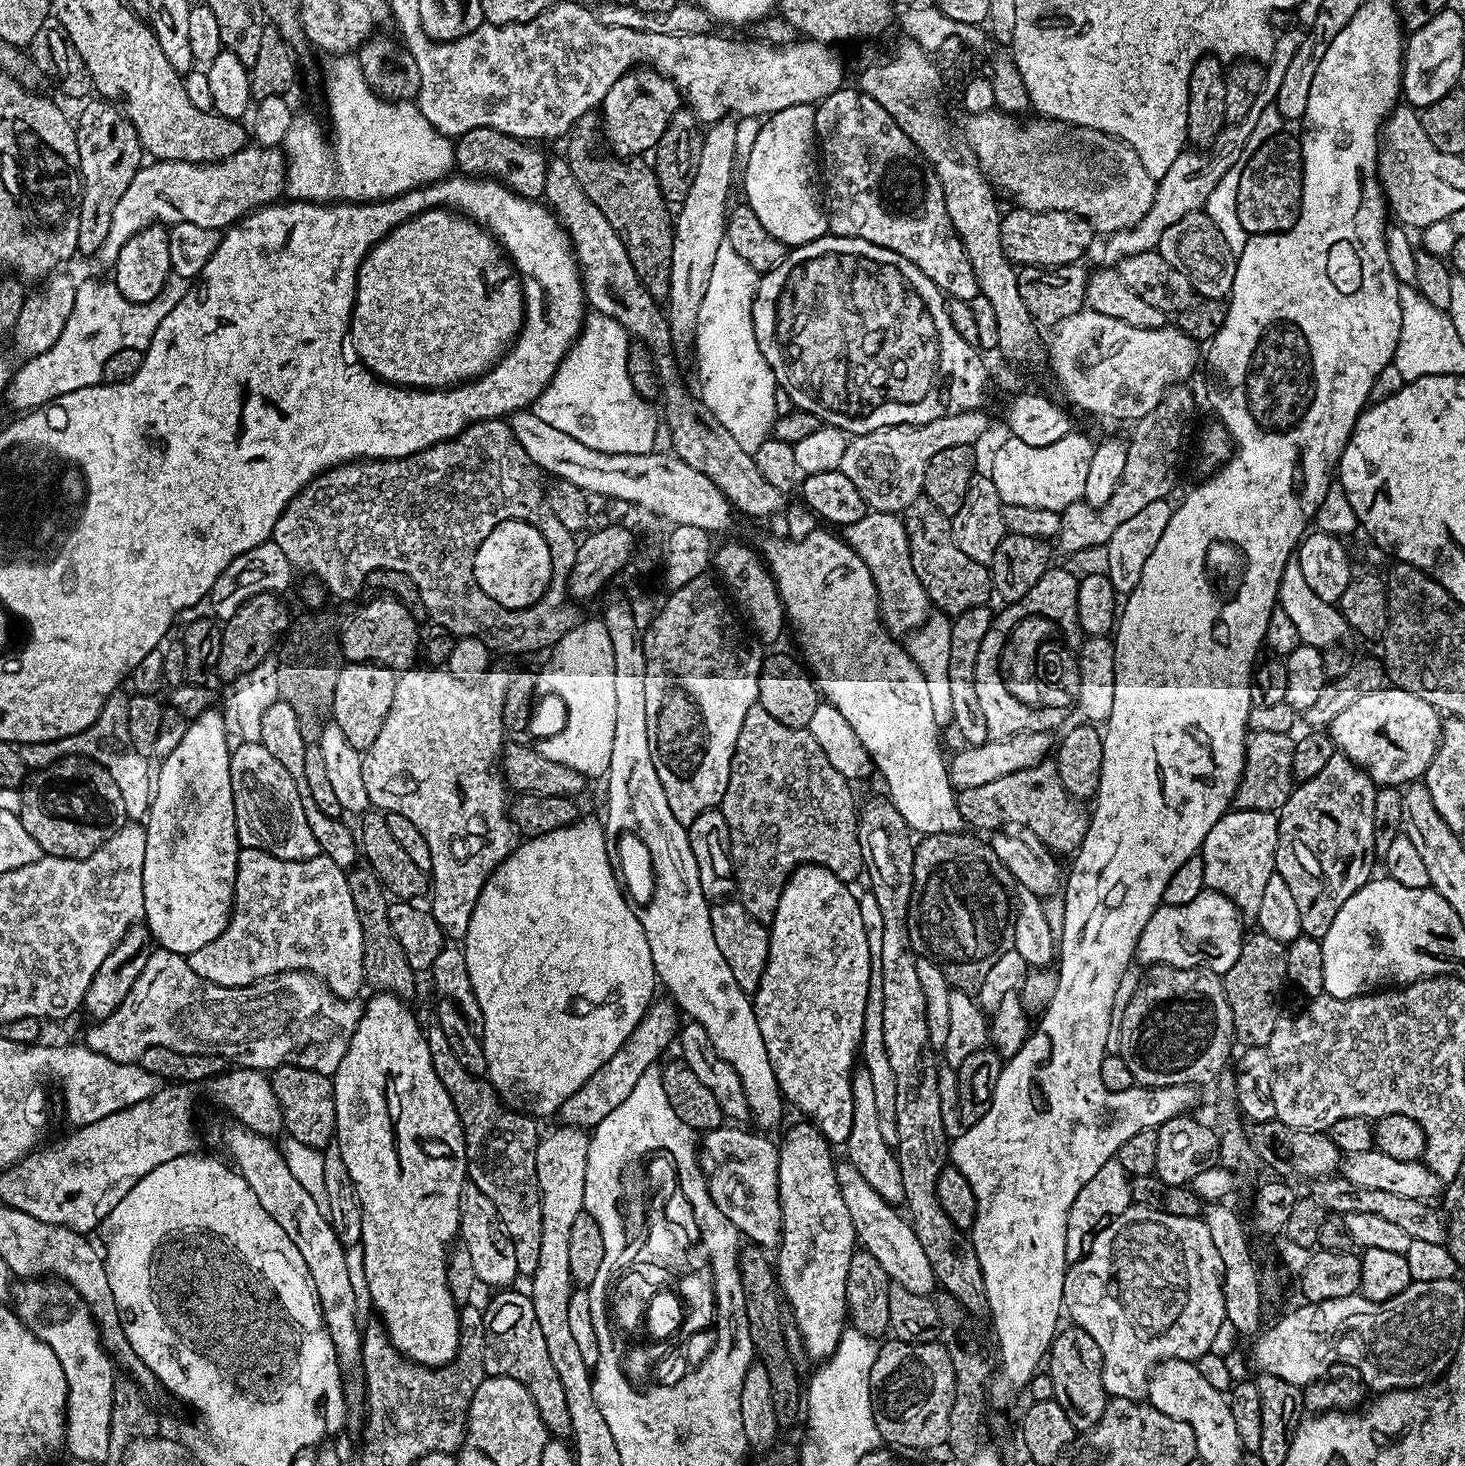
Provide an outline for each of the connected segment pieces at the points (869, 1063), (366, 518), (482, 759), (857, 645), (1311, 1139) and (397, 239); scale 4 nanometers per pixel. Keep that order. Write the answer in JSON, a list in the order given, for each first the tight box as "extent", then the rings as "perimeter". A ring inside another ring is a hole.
[{"extent":[858,891,898,1145],"perimeter":[[[872,891],[864,892],[859,897],[862,910],[862,926],[866,926],[866,938],[870,946],[872,969],[870,970],[870,990],[866,998],[866,1018],[862,1030],[862,1042],[858,1049],[859,1059],[863,1068],[870,1074],[870,1083],[874,1085],[874,1099],[878,1109],[878,1126],[882,1130],[882,1138],[886,1142],[896,1145],[898,1142],[898,1090],[894,1083],[894,1070],[890,1066],[890,1057],[886,1055],[886,1034],[882,1034],[882,910],[878,910],[878,898],[874,898]]]},{"extent":[271,419,580,654],"perimeter":[[[503,419],[480,420],[470,424],[452,439],[412,456],[397,460],[361,458],[340,464],[337,468],[329,468],[315,476],[304,491],[288,503],[286,510],[282,510],[278,522],[274,522],[271,540],[282,546],[282,554],[290,558],[293,569],[305,568],[313,572],[317,576],[313,577],[319,581],[325,593],[329,597],[337,596],[340,600],[354,599],[374,570],[402,570],[414,582],[414,586],[418,586],[431,623],[441,624],[457,638],[478,638],[495,651],[497,648],[500,652],[526,654],[544,648],[551,649],[580,622],[579,607],[568,601],[567,595],[570,570],[577,556],[577,537],[575,533],[568,532],[566,526],[558,522],[558,518],[554,518],[542,471],[515,440]],[[508,520],[534,528],[558,558],[551,591],[536,609],[529,612],[518,610],[518,606],[502,604],[490,592],[480,592],[472,578],[474,548],[494,524]]]},{"extent":[362,666,520,942],"perimeter":[[[413,666],[397,675],[394,702],[390,702],[390,714],[386,714],[386,722],[382,722],[382,730],[379,732],[378,738],[374,738],[374,746],[370,746],[367,752],[363,753],[362,782],[366,782],[368,803],[373,809],[384,814],[390,812],[406,814],[406,818],[410,818],[410,822],[414,822],[414,826],[421,831],[422,838],[426,839],[431,856],[430,897],[432,896],[432,905],[430,905],[430,911],[435,921],[438,922],[438,926],[441,926],[445,937],[449,941],[460,942],[463,941],[466,930],[469,929],[469,920],[473,916],[474,906],[477,905],[485,882],[492,876],[494,869],[520,843],[518,830],[510,817],[510,796],[506,791],[506,781],[498,771],[498,761],[501,759],[506,743],[506,733],[502,722],[502,706],[506,698],[509,673],[492,666],[483,676],[471,681],[459,680],[455,674],[440,666],[420,667]]]},{"extent":[762,530,965,836],"perimeter":[[[815,530],[808,537],[801,540],[791,540],[789,538],[779,540],[776,536],[768,536],[764,540],[762,558],[768,565],[772,578],[776,582],[776,591],[780,593],[780,600],[784,603],[787,619],[790,621],[791,627],[793,624],[796,627],[797,634],[800,635],[800,648],[804,651],[805,656],[803,656],[803,659],[816,681],[817,689],[823,699],[835,706],[838,714],[842,714],[842,718],[846,718],[846,722],[850,722],[850,726],[859,738],[860,744],[868,751],[875,771],[877,773],[880,771],[884,775],[884,784],[888,787],[887,799],[892,801],[892,805],[896,807],[898,814],[902,814],[902,818],[907,822],[913,833],[933,836],[943,832],[961,831],[965,827],[965,822],[958,809],[956,809],[957,793],[948,780],[946,756],[940,753],[940,736],[936,733],[939,731],[934,722],[934,706],[930,706],[930,689],[926,686],[926,678],[922,678],[922,670],[918,670],[918,666],[908,656],[907,647],[901,641],[899,644],[896,641],[899,639],[894,638],[893,633],[884,627],[880,619],[880,600],[876,597],[874,578],[868,567],[862,562],[862,558],[858,558],[856,551],[837,533],[835,536],[832,532],[822,532],[822,530]]]},{"extent":[1247,1119,1342,1182],"perimeter":[[[1275,1119],[1261,1124],[1249,1123],[1247,1132],[1261,1165],[1265,1169],[1273,1168],[1277,1177],[1301,1176],[1304,1180],[1316,1182],[1333,1175],[1341,1167],[1342,1154],[1327,1131],[1315,1132],[1298,1126],[1286,1126],[1286,1122]]]},{"extent":[350,208,524,388],"perimeter":[[[432,208],[428,212],[420,212],[409,220],[401,222],[397,228],[387,232],[374,247],[364,255],[360,269],[356,275],[356,297],[352,303],[352,319],[350,321],[350,344],[356,347],[359,363],[367,368],[373,376],[390,384],[406,388],[451,388],[454,384],[463,384],[466,380],[475,380],[484,375],[505,351],[512,347],[512,341],[524,324],[524,291],[520,285],[520,276],[516,267],[506,255],[503,248],[496,243],[495,236],[467,216],[453,212],[447,208]]]}]

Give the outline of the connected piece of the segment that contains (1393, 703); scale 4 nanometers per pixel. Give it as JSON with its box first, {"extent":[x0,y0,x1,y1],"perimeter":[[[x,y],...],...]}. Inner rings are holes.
{"extent":[1330,686,1441,788],"perimeter":[[[1385,686],[1378,690],[1370,690],[1370,694],[1362,694],[1330,726],[1332,741],[1346,758],[1353,760],[1377,786],[1394,788],[1416,782],[1423,777],[1425,770],[1440,744],[1441,713],[1436,711],[1430,702],[1422,702],[1418,694],[1410,694],[1410,690],[1402,690],[1395,686]]]}

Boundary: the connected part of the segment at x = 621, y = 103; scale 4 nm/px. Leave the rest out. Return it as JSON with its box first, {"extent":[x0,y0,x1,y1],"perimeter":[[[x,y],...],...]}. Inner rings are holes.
{"extent":[602,66,681,158],"perimeter":[[[637,66],[622,74],[610,90],[604,92],[602,105],[602,136],[613,153],[621,158],[640,158],[651,153],[662,138],[670,118],[681,111],[680,91],[661,72]]]}

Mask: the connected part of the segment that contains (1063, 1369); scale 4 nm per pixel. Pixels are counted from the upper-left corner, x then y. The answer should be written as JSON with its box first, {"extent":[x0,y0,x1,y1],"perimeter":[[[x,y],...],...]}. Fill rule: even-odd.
{"extent":[1046,1326,1110,1430],"perimeter":[[[1075,1326],[1061,1327],[1046,1357],[1046,1373],[1054,1384],[1052,1399],[1066,1410],[1066,1418],[1070,1418],[1073,1429],[1087,1430],[1100,1421],[1110,1399],[1104,1391],[1104,1383],[1100,1377],[1102,1367],[1100,1351],[1094,1338],[1086,1334],[1086,1330]]]}

